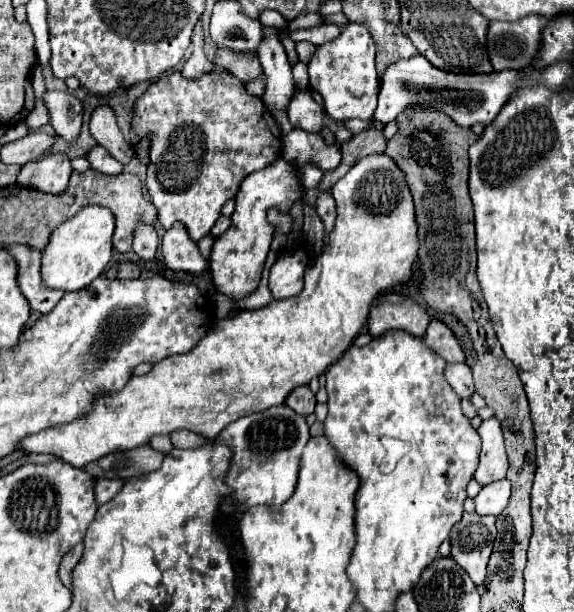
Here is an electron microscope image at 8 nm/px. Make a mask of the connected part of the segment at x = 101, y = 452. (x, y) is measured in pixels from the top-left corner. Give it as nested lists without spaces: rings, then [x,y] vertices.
[[[386,154],[366,156],[356,162],[350,172],[332,186],[330,194],[334,194],[338,208],[336,228],[330,234],[328,250],[306,270],[306,286],[298,296],[274,300],[258,310],[240,310],[226,320],[218,320],[208,330],[206,338],[202,338],[190,352],[162,358],[148,374],[132,376],[122,392],[98,396],[98,400],[94,400],[94,408],[86,416],[70,424],[60,424],[60,428],[48,428],[28,436],[24,442],[20,442],[20,450],[24,454],[52,454],[72,466],[82,468],[100,460],[102,456],[148,444],[152,436],[170,434],[174,430],[192,430],[208,440],[214,440],[222,428],[226,428],[226,424],[242,416],[262,412],[270,406],[284,404],[286,396],[296,386],[308,384],[314,376],[324,374],[326,368],[334,364],[334,360],[338,360],[338,356],[342,356],[342,352],[346,352],[346,348],[352,346],[360,334],[374,298],[380,292],[410,280],[420,244],[414,204],[406,178]]]

